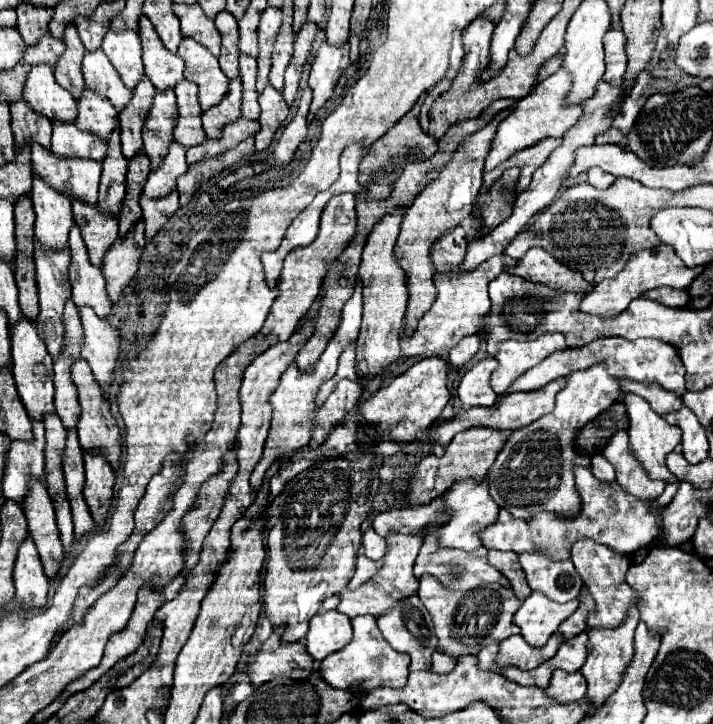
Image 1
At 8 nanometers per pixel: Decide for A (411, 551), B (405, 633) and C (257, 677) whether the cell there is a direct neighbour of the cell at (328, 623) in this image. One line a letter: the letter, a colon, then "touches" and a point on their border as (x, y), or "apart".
A: touches (344, 613)
B: apart
C: touches (310, 654)

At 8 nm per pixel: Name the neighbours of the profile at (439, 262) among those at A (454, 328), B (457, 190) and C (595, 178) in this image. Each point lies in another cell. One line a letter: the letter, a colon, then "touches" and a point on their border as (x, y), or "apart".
A: touches (446, 273)
B: touches (434, 244)
C: apart

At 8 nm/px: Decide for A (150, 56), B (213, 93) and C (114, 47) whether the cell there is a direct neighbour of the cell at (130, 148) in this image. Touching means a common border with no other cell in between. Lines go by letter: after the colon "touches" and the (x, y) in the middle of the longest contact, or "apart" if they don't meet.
A: touches (151, 82)
B: apart
C: touches (139, 83)

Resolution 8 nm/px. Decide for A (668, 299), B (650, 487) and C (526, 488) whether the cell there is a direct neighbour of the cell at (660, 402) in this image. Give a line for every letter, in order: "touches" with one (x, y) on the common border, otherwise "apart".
A: apart
B: apart
C: touches (619, 387)

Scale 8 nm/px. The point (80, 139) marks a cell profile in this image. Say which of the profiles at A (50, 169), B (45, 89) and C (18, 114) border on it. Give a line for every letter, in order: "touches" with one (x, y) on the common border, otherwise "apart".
A: touches (75, 158)
B: touches (63, 123)
C: touches (51, 135)

